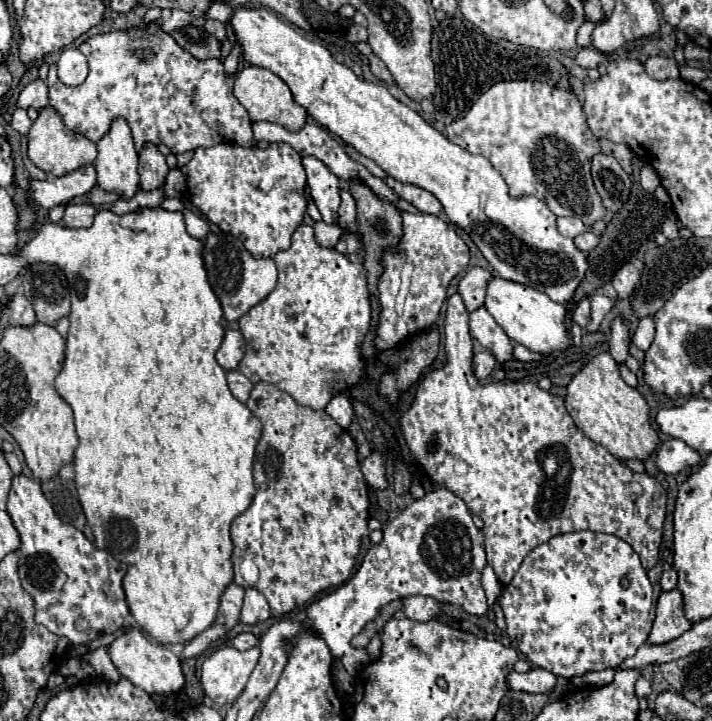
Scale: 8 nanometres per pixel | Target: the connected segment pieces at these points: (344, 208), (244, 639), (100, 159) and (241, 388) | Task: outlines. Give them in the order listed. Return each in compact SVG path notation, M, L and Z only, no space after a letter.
M341 187L341 207L339 207L339 213L341 213L341 225L345 227L345 229L349 229L349 225L351 225L351 221L355 221L355 199L351 197L351 193L347 191L347 189L343 189Z
M239 633L237 637L233 637L233 647L239 649L239 651L247 651L251 647L257 647L259 645L259 639L253 635L253 633Z
M113 121L109 133L97 143L97 185L123 199L131 199L139 189L137 151L127 121Z
M227 371L227 383L229 383L229 389L231 393L241 401L245 403L249 399L249 393L253 389L253 383L241 373L241 371Z

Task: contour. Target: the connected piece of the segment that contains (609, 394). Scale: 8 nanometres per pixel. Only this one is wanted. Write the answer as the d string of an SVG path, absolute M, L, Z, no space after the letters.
M599 353L571 379L565 405L575 425L617 459L645 461L659 445L659 431L651 423L647 401L635 387L629 387L621 379L619 367L609 353Z

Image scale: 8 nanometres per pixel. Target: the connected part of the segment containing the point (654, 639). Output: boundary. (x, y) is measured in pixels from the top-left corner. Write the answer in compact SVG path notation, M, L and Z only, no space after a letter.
M677 589L665 591L657 599L657 615L649 633L649 643L667 643L681 637L691 623L683 613L683 597Z

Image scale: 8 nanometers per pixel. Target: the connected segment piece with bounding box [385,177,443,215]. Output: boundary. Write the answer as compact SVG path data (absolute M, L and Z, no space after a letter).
M385 177L387 185L391 185L391 189L395 189L395 193L399 193L399 197L407 199L409 203L413 203L419 211L423 213L431 213L431 215L439 215L441 213L441 203L437 201L435 195L431 195L429 191L415 187L415 185L407 185L407 183L399 183L393 177Z

